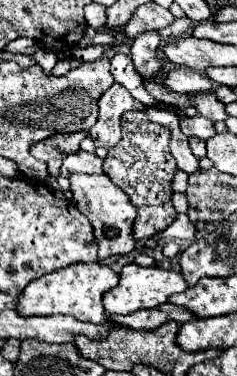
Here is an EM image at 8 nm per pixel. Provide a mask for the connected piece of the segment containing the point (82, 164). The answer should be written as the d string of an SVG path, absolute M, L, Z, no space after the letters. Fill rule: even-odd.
M78 151L72 153L64 159L60 175L68 177L70 173L100 173L102 171L102 159L96 153L86 153L86 151Z

